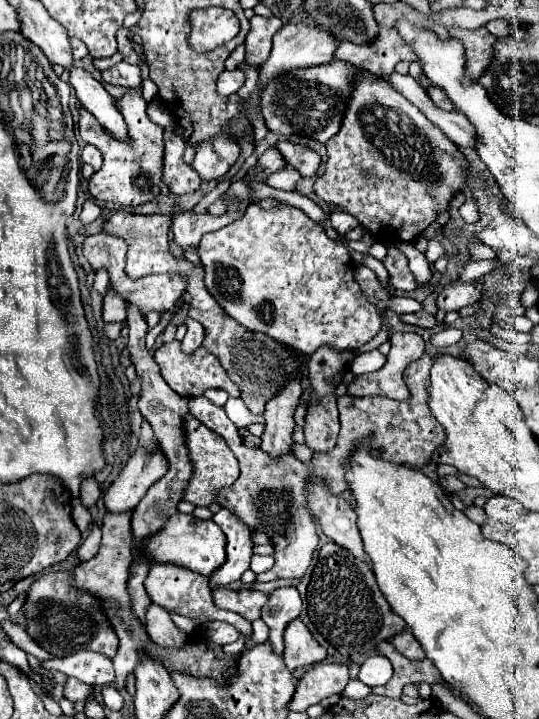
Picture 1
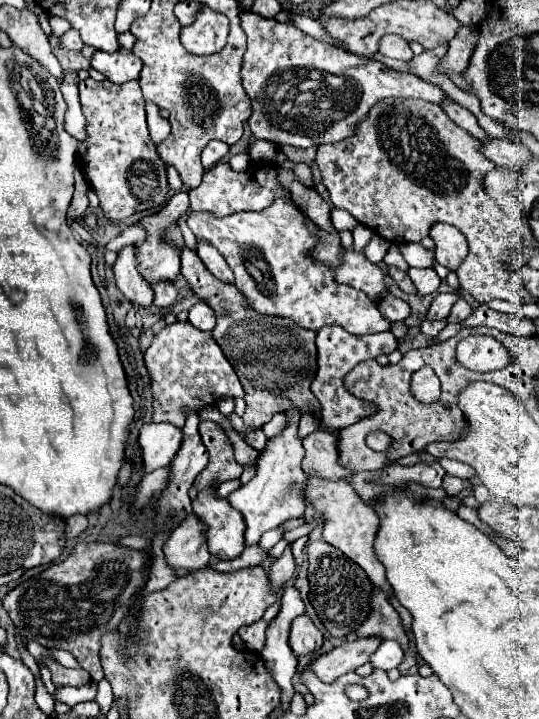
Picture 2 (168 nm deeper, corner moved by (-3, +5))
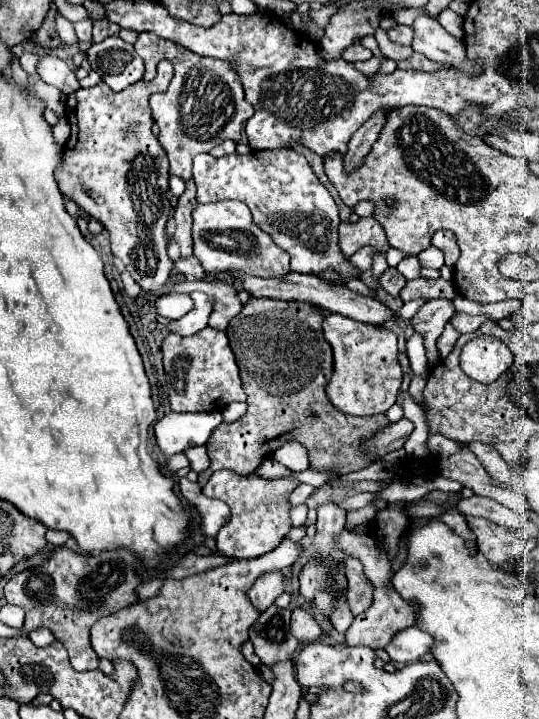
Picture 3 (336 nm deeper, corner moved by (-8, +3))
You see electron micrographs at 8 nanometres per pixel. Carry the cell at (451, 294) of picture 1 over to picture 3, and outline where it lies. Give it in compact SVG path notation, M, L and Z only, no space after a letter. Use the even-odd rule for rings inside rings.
M437 298L437 300L425 302L425 306L419 308L417 314L411 318L413 330L423 336L423 344L425 344L427 358L429 358L429 364L431 366L433 364L439 364L439 360L441 360L435 342L441 336L443 326L453 316L453 312L455 312L455 308L453 308L453 302L451 300Z

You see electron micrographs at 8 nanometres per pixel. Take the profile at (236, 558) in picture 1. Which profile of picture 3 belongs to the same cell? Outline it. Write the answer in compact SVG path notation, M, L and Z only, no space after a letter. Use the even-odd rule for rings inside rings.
M301 484L297 490L293 490L291 492L291 496L289 496L289 500L291 500L291 506L295 506L295 504L303 504L311 494L313 494L313 486L309 486L309 484Z

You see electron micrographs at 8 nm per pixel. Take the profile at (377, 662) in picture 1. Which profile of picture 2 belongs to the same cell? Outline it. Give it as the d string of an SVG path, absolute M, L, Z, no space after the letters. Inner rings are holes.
M384 640L384 642L378 646L378 650L370 656L372 668L382 668L384 672L398 668L402 660L404 660L402 648L400 648L400 644L394 642L394 640Z

